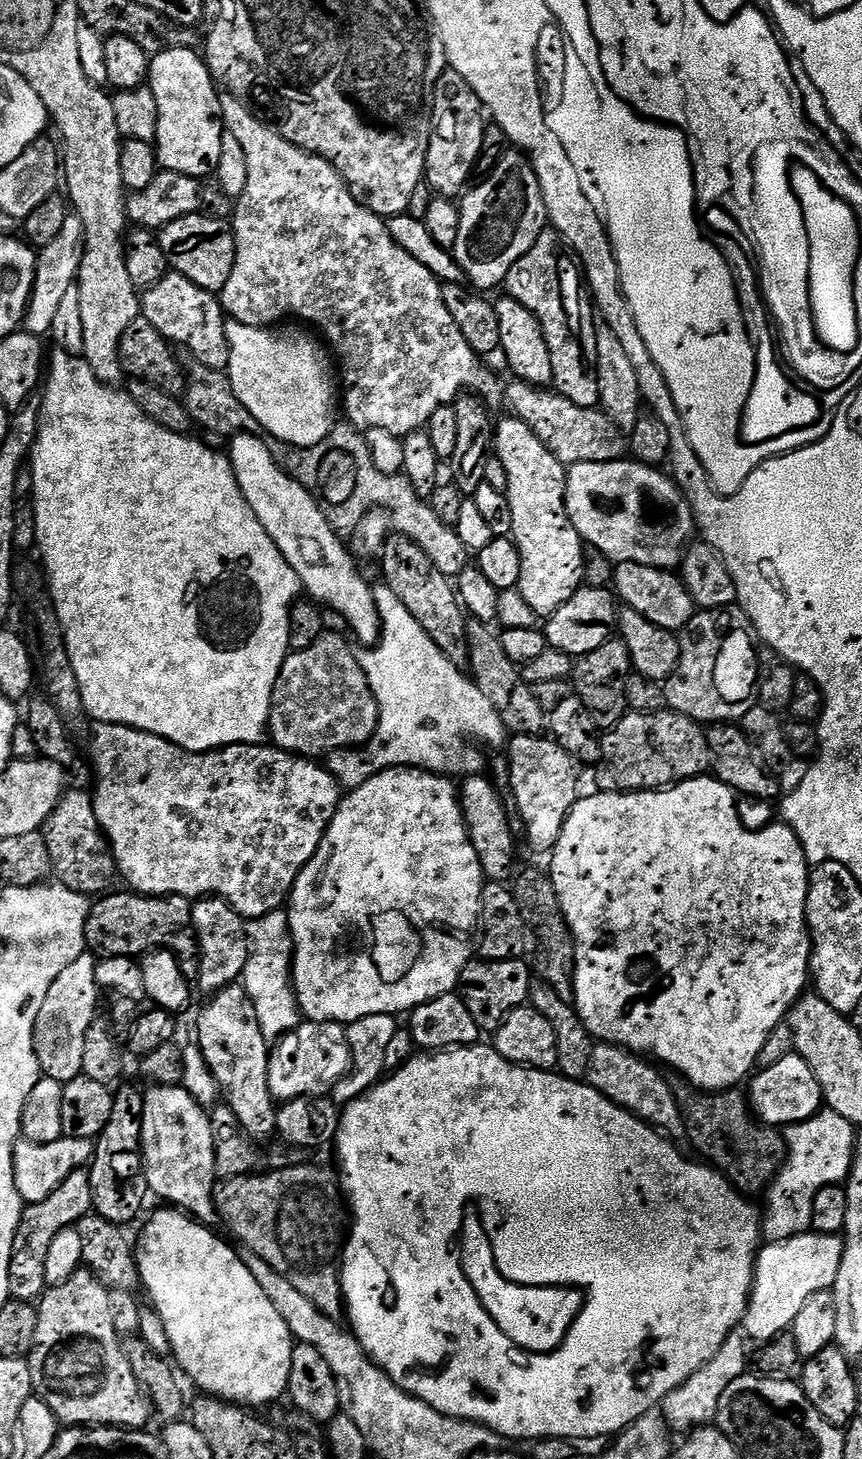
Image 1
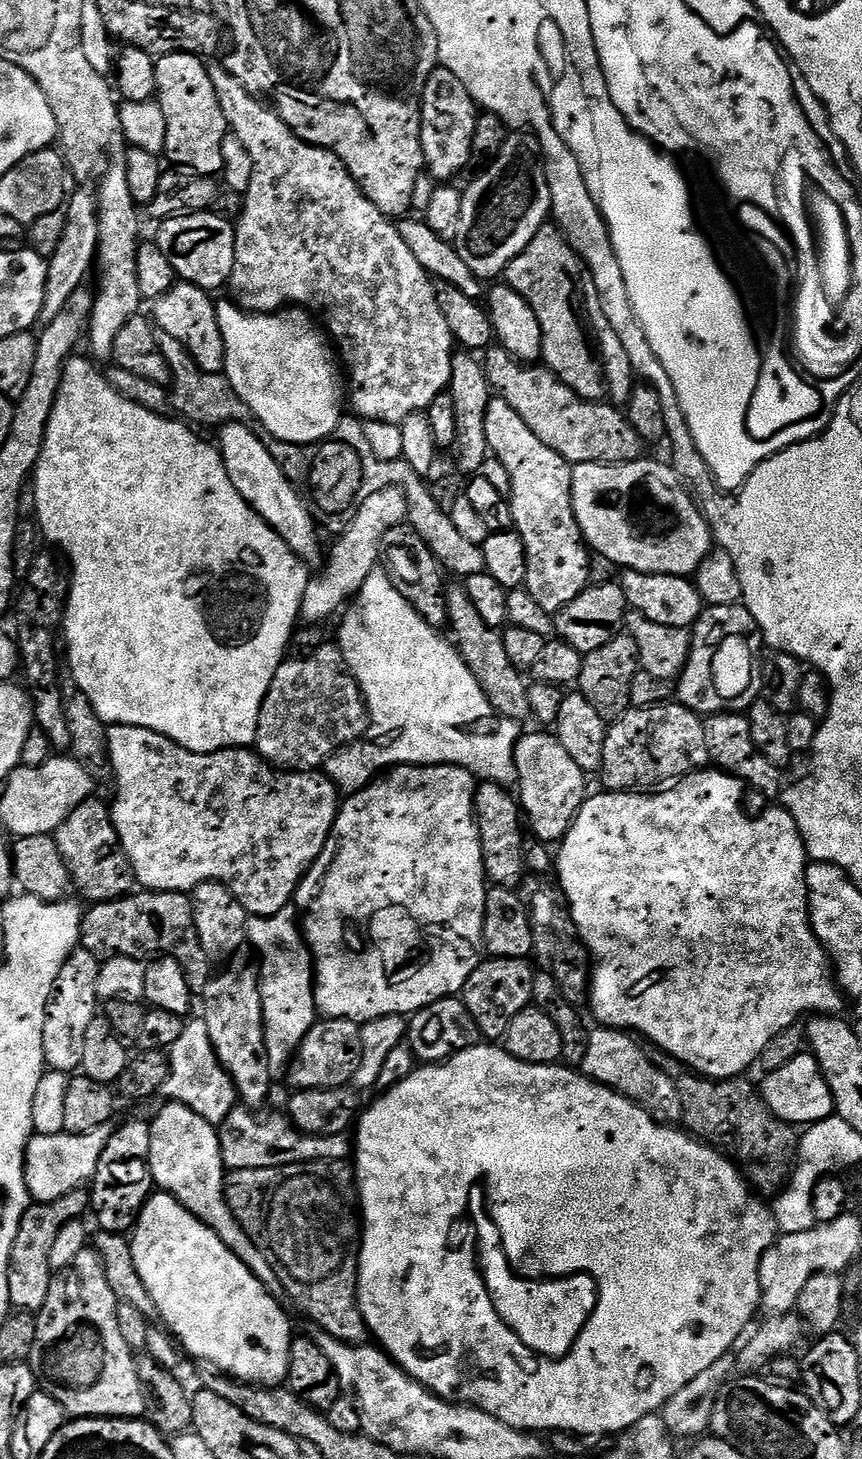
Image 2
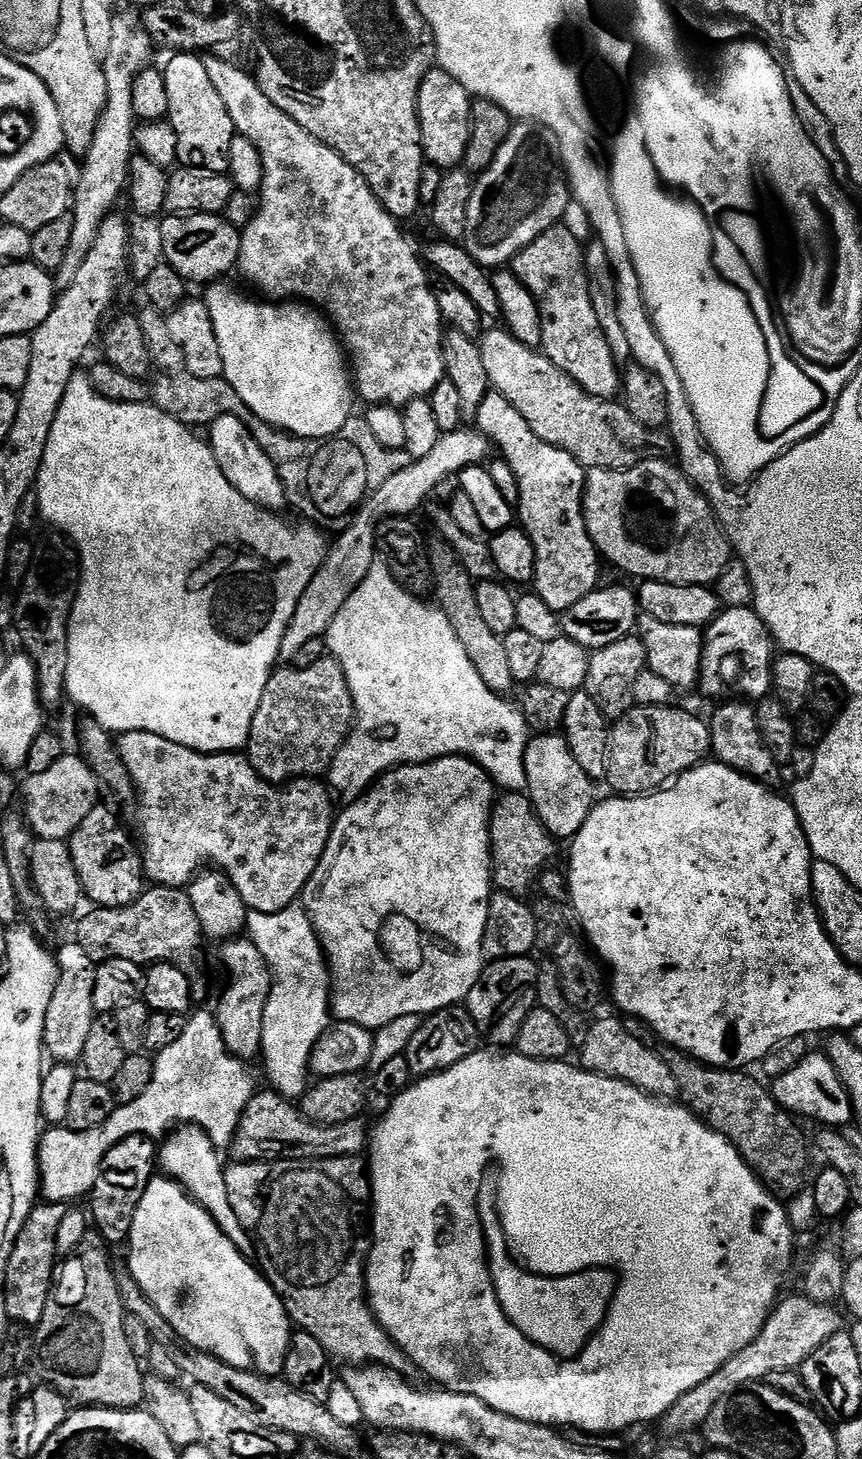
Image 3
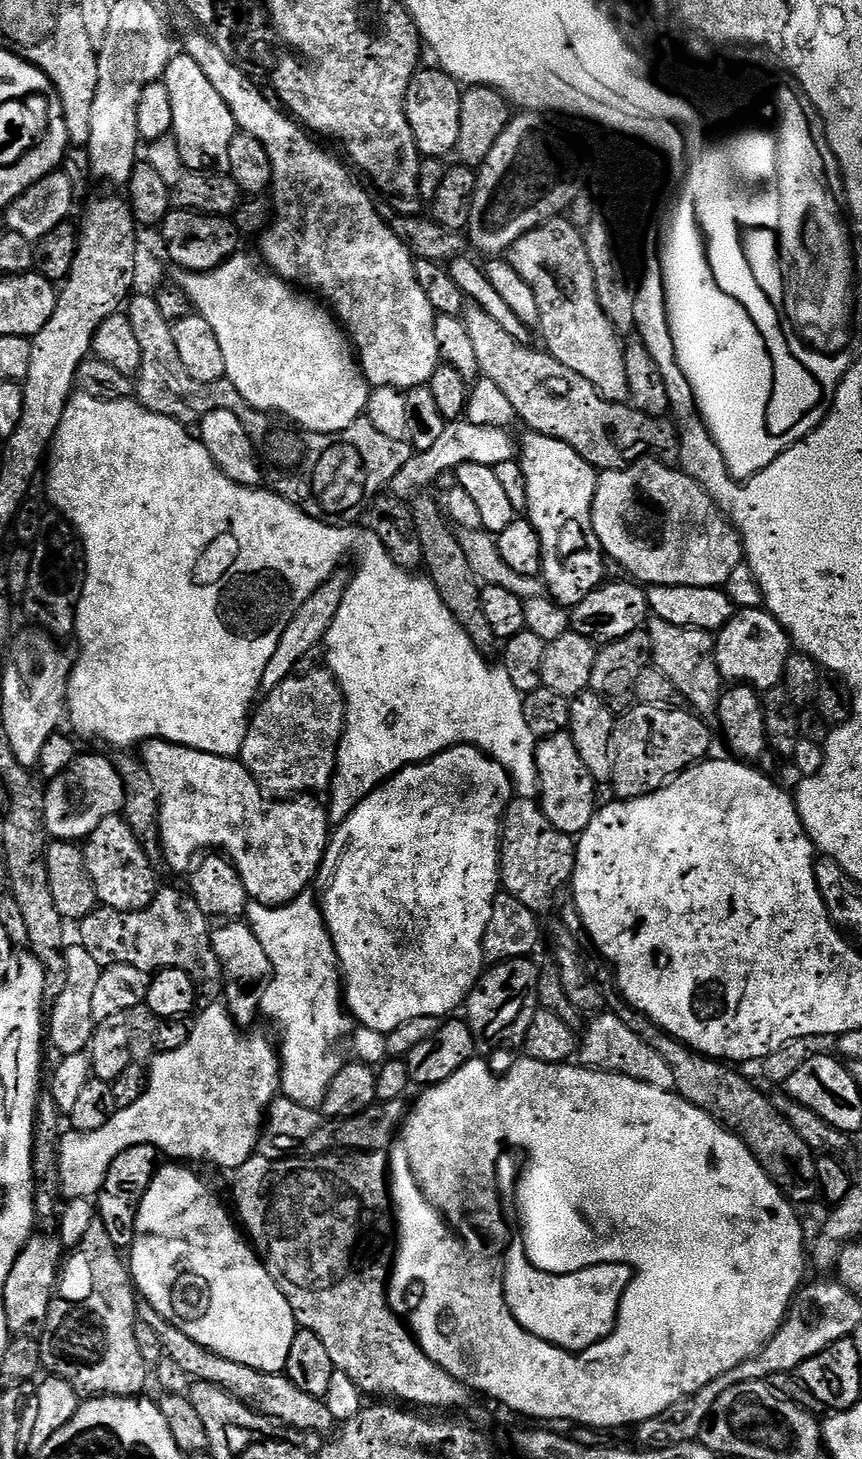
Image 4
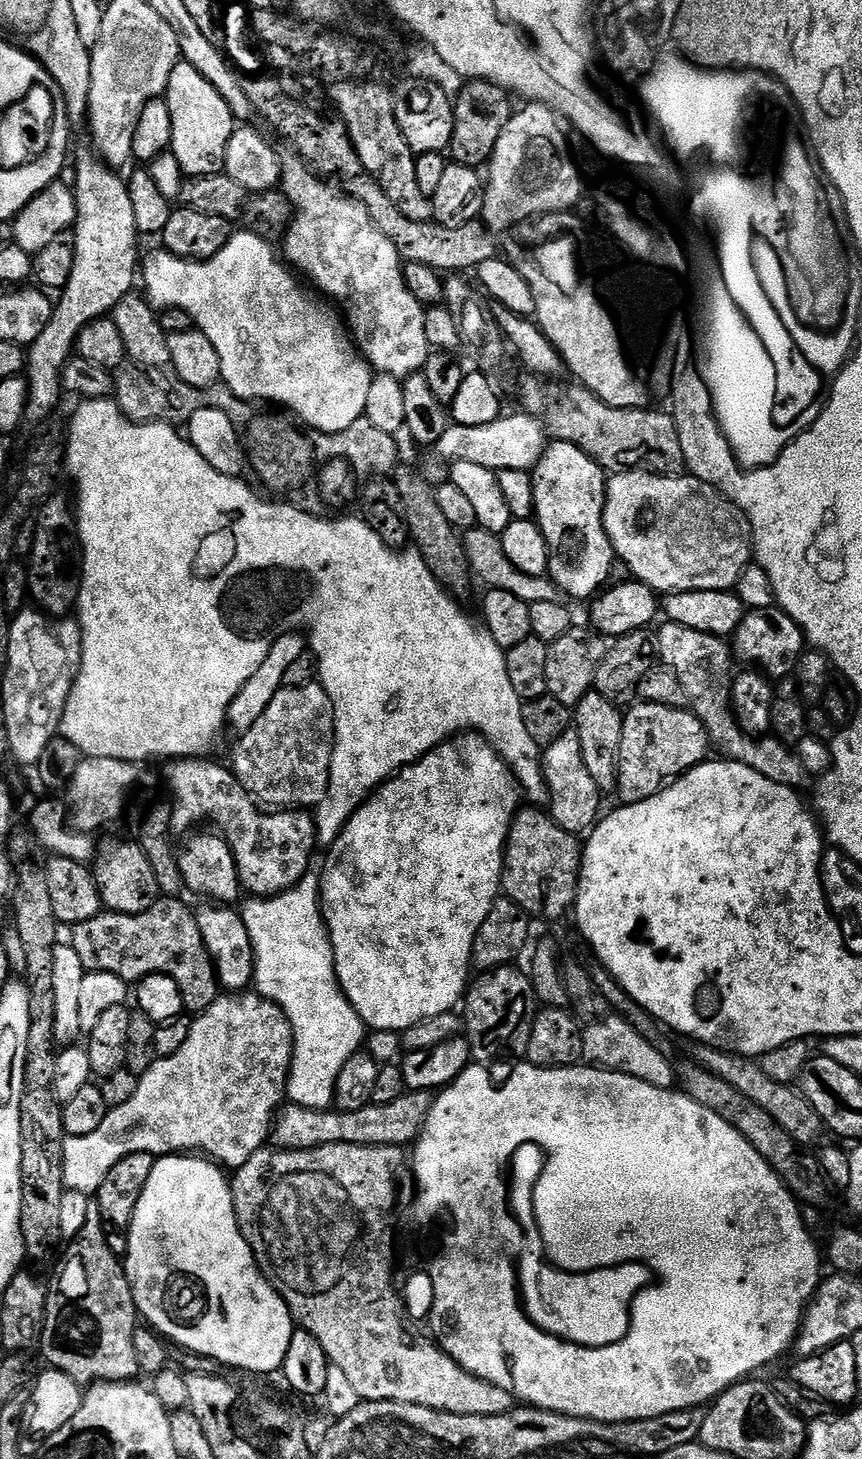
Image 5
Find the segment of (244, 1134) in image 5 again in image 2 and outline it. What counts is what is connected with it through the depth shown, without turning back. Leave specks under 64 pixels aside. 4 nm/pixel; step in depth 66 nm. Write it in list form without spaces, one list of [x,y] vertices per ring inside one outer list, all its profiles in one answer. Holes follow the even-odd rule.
[[[203,1018],[189,1019],[182,1030],[182,1038],[178,1038],[178,1042],[174,1042],[170,1049],[168,1077],[162,1092],[168,1095],[165,1097],[169,1101],[190,1106],[190,1110],[202,1114],[206,1122],[217,1126],[223,1122],[226,1114],[230,1114],[232,1108],[237,1107],[236,1087],[230,1074],[218,1062]],[[103,1124],[90,1134],[72,1136],[66,1131],[45,1136],[32,1135],[24,1151],[24,1177],[28,1195],[35,1203],[49,1204],[66,1194],[83,1189],[96,1173],[102,1150],[114,1131],[112,1124]]]

